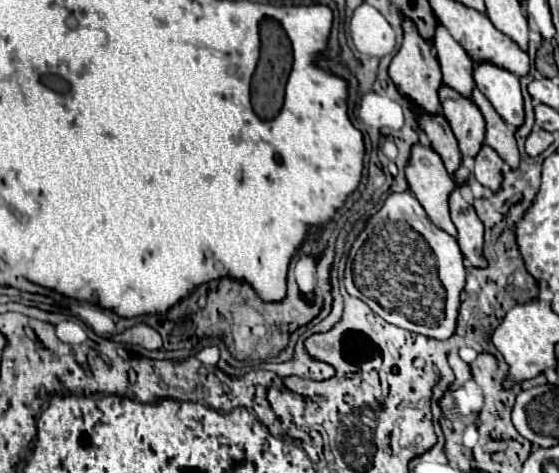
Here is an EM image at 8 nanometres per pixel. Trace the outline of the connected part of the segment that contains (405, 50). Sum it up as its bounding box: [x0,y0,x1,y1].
[389,18,441,114]

